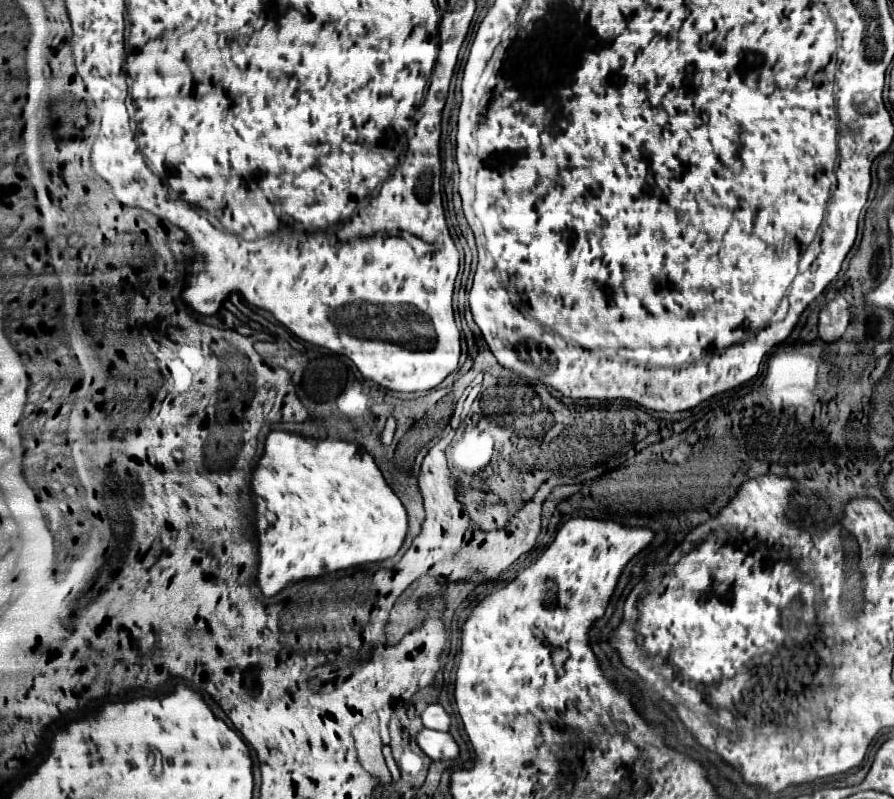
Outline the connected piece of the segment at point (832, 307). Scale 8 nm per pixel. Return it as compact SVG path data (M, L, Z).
M837 295L819 313L817 321L819 339L823 339L825 343L833 343L843 337L847 325L849 325L849 303L841 295Z

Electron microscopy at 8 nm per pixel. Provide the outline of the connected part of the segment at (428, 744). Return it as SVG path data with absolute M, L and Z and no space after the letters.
M423 729L417 735L417 743L423 749L423 753L429 755L433 761L439 761L439 759L457 759L459 757L459 745L451 737L451 733Z

